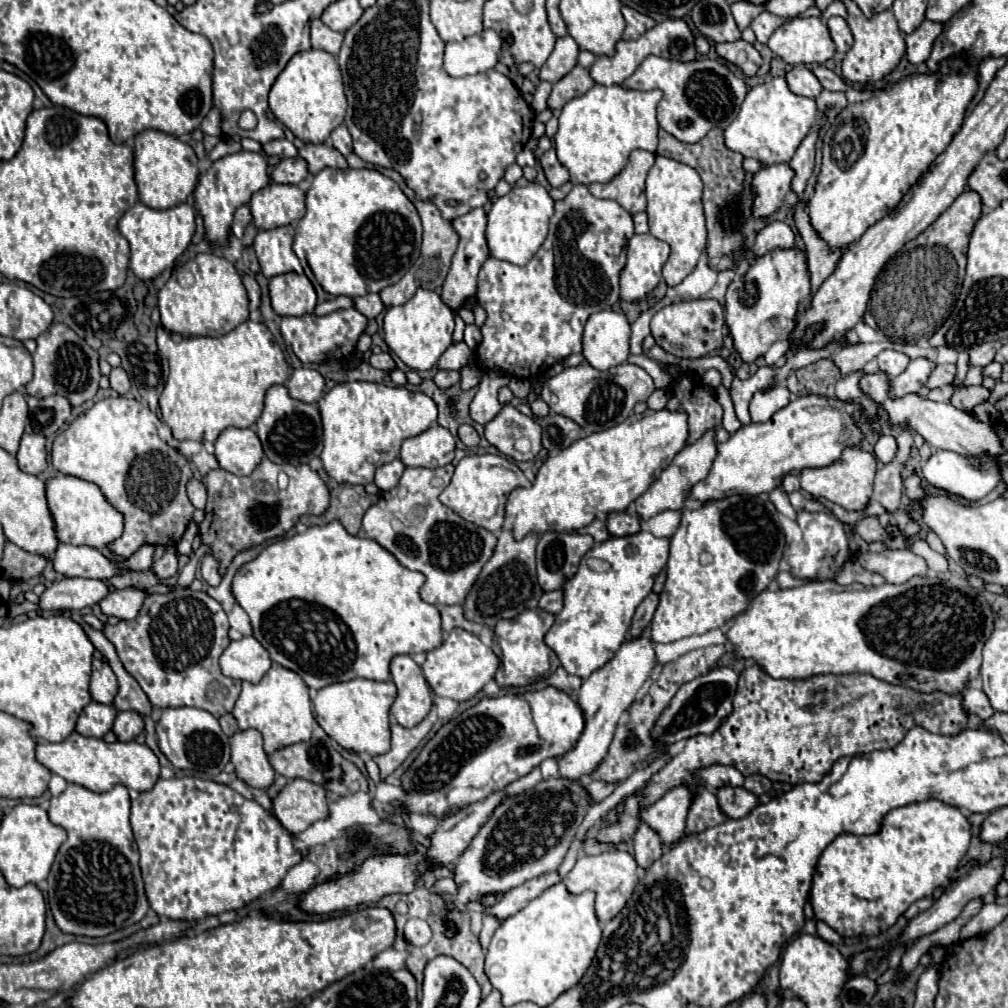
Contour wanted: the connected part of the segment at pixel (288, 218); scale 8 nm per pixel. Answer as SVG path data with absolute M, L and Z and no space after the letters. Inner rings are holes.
M266 185L250 201L254 225L258 229L274 229L302 219L306 213L304 197L306 193L298 185Z

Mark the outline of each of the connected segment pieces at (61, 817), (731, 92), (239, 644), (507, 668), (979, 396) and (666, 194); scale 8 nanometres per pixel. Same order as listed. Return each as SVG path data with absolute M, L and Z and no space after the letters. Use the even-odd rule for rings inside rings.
M68 783L66 791L50 801L48 817L68 833L48 875L48 905L60 931L106 937L112 931L138 923L148 911L148 899L128 821L128 789L116 785L112 791L94 793L82 785Z
M650 55L640 67L622 83L626 89L660 89L664 95L658 103L658 123L664 131L684 143L700 141L710 129L726 129L738 115L746 97L746 85L724 63L700 59L692 63L670 61Z
M256 637L230 641L220 655L220 669L226 677L258 683L270 669L270 653L256 641Z
M536 607L520 613L512 621L498 621L494 627L495 641L502 651L496 681L500 687L522 687L552 675L560 663L552 663L552 649L544 643L544 635L554 625L554 615Z
M976 385L976 387L968 387L968 389L962 389L962 391L956 391L954 397L952 397L952 405L958 409L966 409L968 413L982 401L986 401L990 397L990 389L982 387L982 385Z
M656 155L656 163L646 179L646 197L648 197L648 225L650 235L670 245L670 257L662 269L664 281L668 287L676 287L684 281L688 273L696 267L702 251L706 249L706 221L702 207L702 179L700 175L674 159Z

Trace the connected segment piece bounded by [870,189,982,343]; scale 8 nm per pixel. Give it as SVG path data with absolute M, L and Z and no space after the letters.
M966 189L926 231L908 241L902 251L890 259L894 275L882 277L882 285L874 287L870 313L878 329L894 343L918 343L930 339L948 319L954 301L960 295L966 273L966 249L974 223L982 215L978 193Z

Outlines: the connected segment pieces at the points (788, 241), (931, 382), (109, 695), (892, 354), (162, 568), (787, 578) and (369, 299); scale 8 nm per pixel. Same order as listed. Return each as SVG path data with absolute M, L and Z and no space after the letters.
M772 221L756 235L752 251L756 253L756 257L762 257L772 249L790 249L792 245L794 245L794 231L782 221Z
M938 365L928 379L928 389L950 385L954 383L954 379L956 379L956 365Z
M94 659L92 661L92 683L90 683L92 699L98 703L110 705L114 701L116 689L118 689L118 683L116 683L116 675L110 669L110 665L102 659Z
M882 351L876 359L878 359L878 367L880 367L884 373L888 373L890 377L900 375L900 373L906 369L906 365L910 363L908 355L898 353L898 351Z
M168 547L166 553L154 561L154 567L152 567L158 575L158 579L168 579L172 577L176 571L178 571L178 557L176 557L176 549L174 547Z
M782 571L776 581L778 581L780 589L792 589L792 585L804 585L804 581L800 581L798 577L792 577L792 573L788 573L788 571Z
M368 293L364 297L358 297L358 299L354 299L354 303L356 303L356 309L362 315L366 315L368 319L374 319L384 311L384 303L380 301L378 293Z

